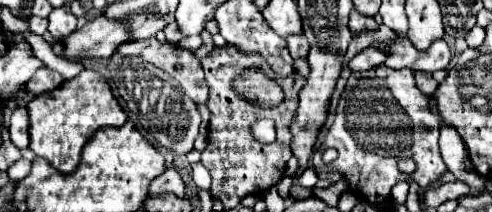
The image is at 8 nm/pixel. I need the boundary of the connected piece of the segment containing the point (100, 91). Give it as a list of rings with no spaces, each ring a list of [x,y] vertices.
[[[82,70],[76,78],[66,80],[44,96],[34,96],[26,106],[30,114],[30,150],[64,174],[76,170],[82,148],[96,130],[106,126],[120,128],[126,122],[126,114],[112,96],[108,82],[94,70]]]

